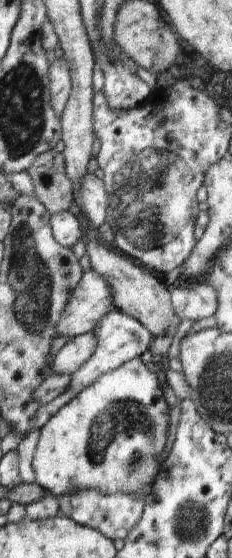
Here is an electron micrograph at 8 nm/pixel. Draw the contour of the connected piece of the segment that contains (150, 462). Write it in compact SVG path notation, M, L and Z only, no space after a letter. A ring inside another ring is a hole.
M139 357L133 358L127 363L122 364L121 367L100 375L98 379L89 384L80 394L60 408L56 414L53 414L50 420L39 430L39 441L37 442L31 462L35 472L35 483L41 486L47 493L57 498L60 495L66 495L68 491L81 491L82 489L96 489L105 495L130 492L135 497L142 497L148 494L154 477L157 475L158 465L160 465L157 458L160 457L161 452L164 452L164 446L168 442L168 436L170 436L170 410L171 407L166 403L166 399L164 399L161 382L157 374L150 372Z

